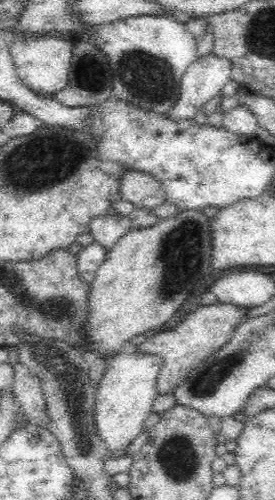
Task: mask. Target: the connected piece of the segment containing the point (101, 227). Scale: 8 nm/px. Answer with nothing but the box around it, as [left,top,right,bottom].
[88,214,132,250]

